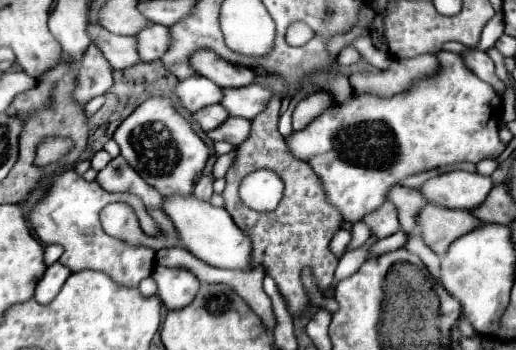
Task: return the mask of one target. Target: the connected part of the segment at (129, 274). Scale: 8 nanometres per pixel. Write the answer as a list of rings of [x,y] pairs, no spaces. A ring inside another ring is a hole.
[[[65,170],[53,180],[53,186],[49,194],[37,202],[33,208],[29,220],[45,244],[61,244],[65,248],[59,262],[67,266],[71,272],[81,270],[99,270],[105,272],[115,284],[119,286],[139,286],[143,278],[147,278],[155,264],[155,250],[147,246],[131,246],[123,240],[117,240],[113,236],[107,236],[99,222],[99,212],[109,202],[125,202],[135,210],[135,216],[139,218],[139,224],[145,232],[151,232],[155,228],[153,218],[147,214],[143,202],[137,196],[131,194],[111,194],[105,192],[97,182],[87,182],[83,176],[79,176],[75,170]]]

